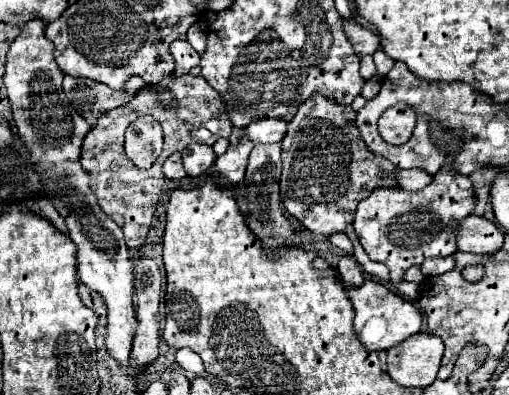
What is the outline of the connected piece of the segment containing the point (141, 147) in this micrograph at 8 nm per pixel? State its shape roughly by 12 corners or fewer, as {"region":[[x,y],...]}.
{"region":[[139,116],[125,132],[125,154],[151,168],[163,148],[161,124]]}

